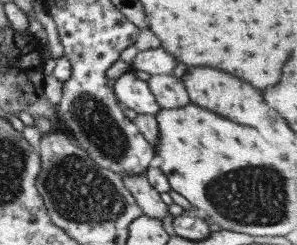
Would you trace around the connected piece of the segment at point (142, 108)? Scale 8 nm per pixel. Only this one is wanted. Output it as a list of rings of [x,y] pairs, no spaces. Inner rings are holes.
[[[134,71],[121,74],[114,79],[113,93],[121,106],[134,110],[137,114],[155,115],[159,106],[147,87],[147,82],[140,80]]]

